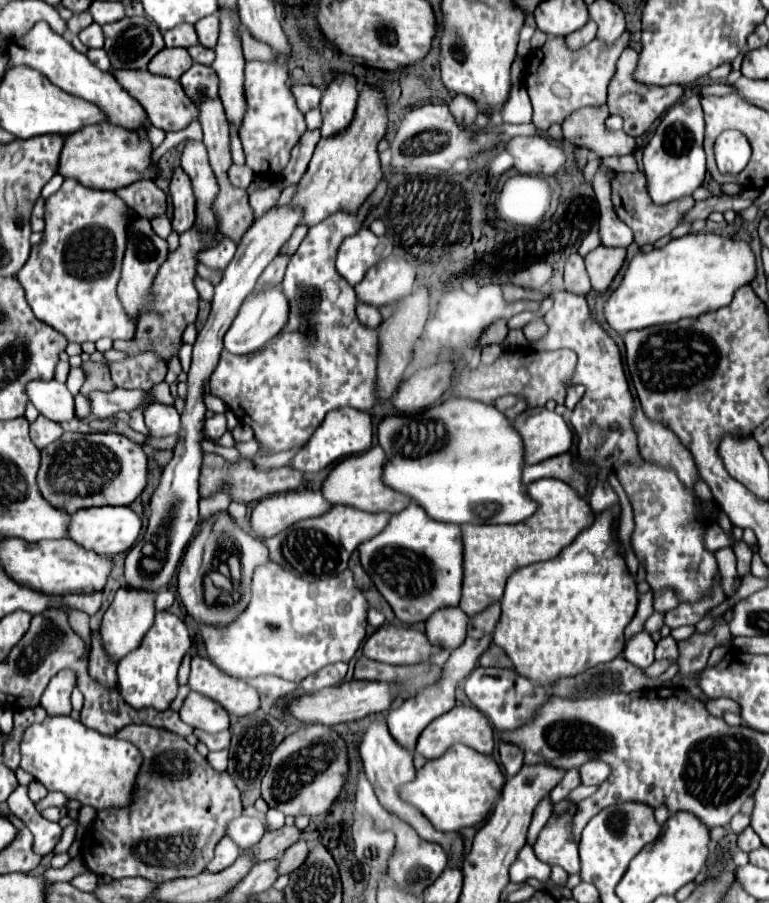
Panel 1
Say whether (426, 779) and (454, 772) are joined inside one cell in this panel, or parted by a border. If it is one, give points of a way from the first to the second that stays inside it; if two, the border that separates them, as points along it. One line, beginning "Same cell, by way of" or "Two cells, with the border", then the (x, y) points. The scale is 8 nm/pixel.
Same cell, by way of (442, 781)

